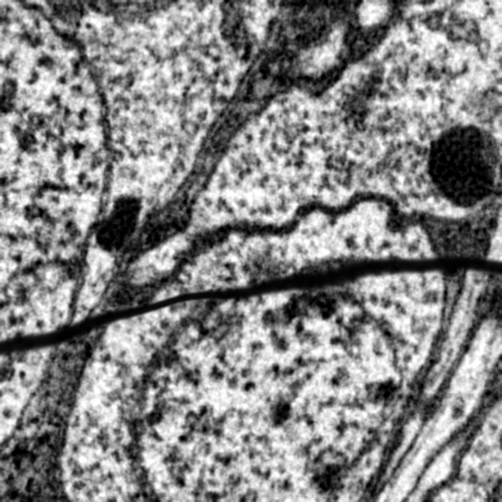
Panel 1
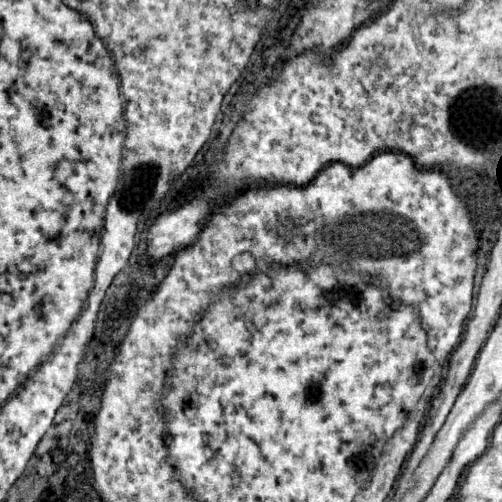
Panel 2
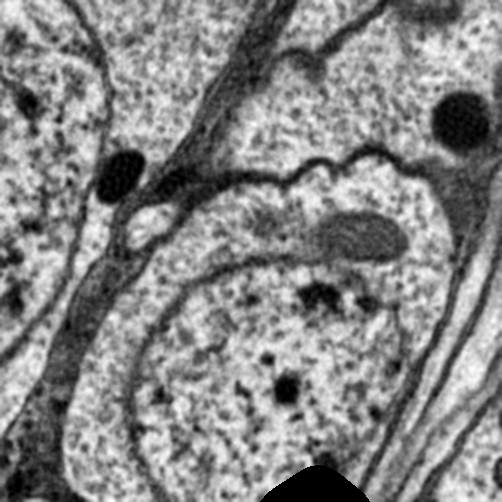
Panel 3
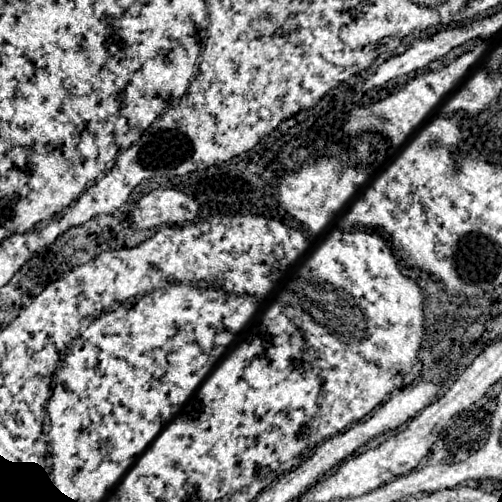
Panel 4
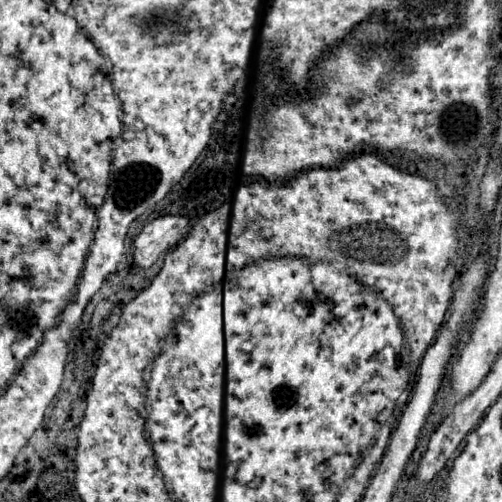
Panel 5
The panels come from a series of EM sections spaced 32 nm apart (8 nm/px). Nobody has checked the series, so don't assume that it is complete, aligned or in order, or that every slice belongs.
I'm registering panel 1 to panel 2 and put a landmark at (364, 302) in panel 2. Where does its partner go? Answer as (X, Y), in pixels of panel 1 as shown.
(335, 312)

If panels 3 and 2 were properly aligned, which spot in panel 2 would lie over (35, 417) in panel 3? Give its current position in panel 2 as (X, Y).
(64, 429)

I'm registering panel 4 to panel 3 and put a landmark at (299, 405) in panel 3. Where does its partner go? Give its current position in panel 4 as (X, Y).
(195, 427)

